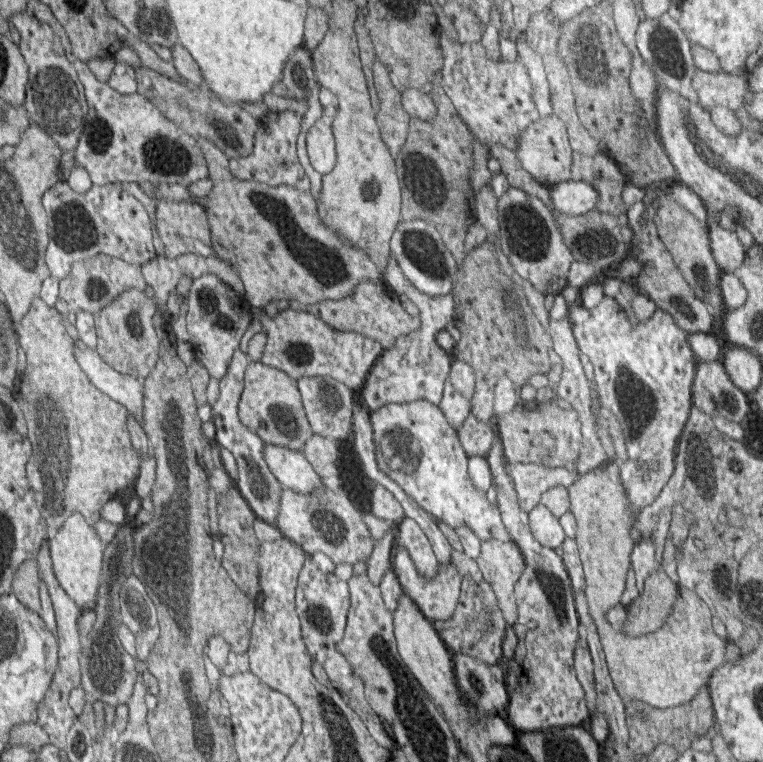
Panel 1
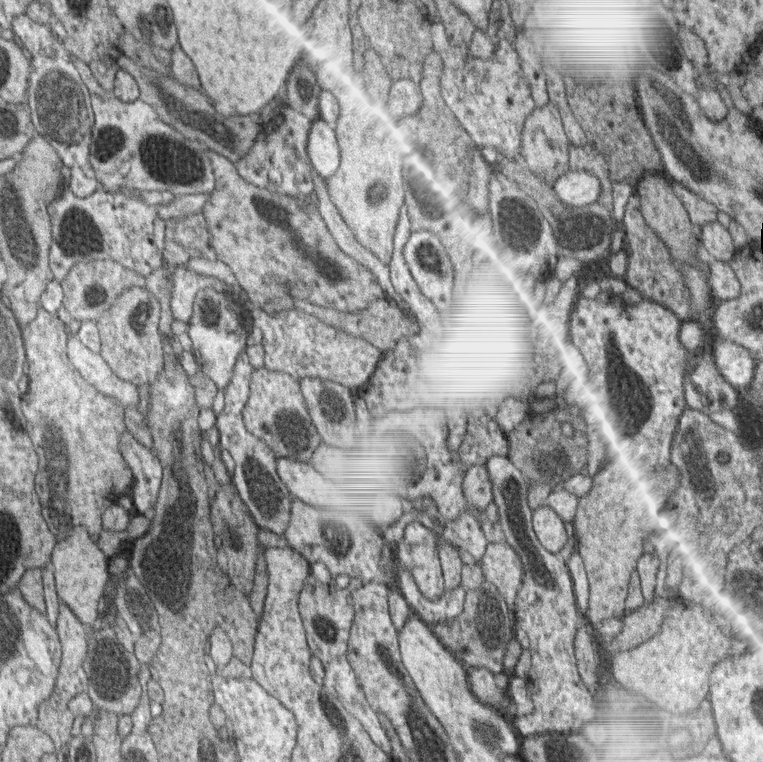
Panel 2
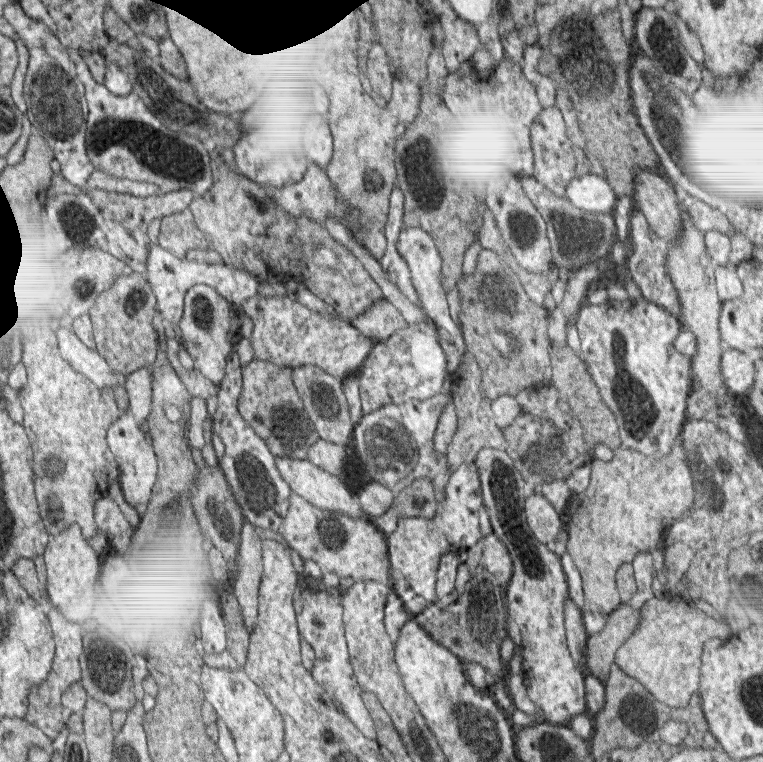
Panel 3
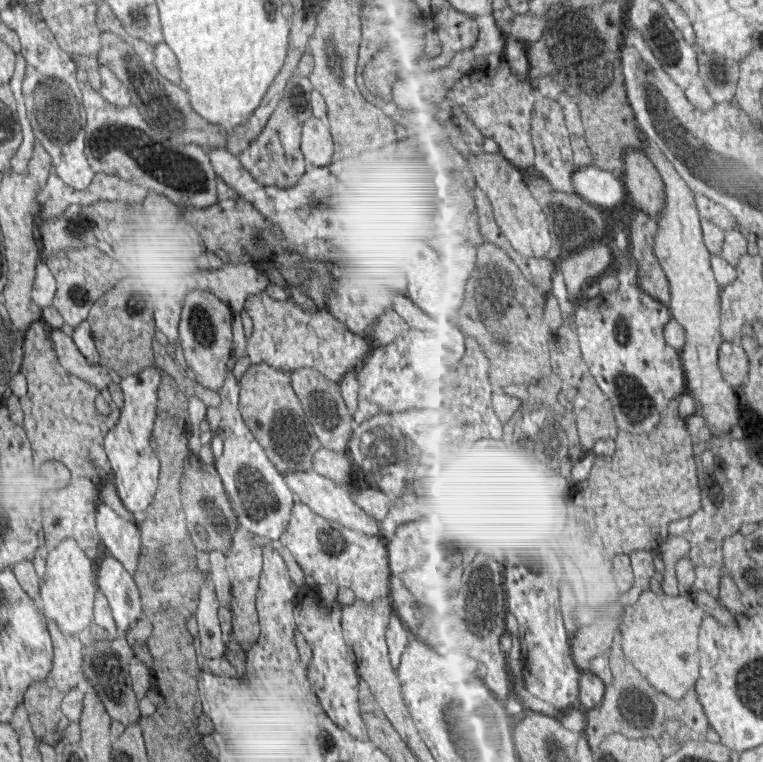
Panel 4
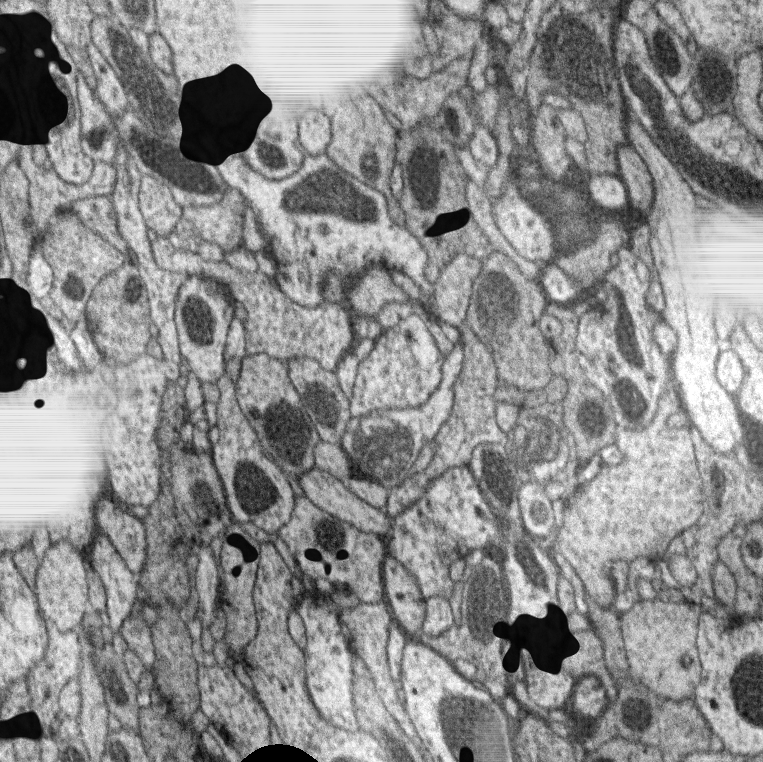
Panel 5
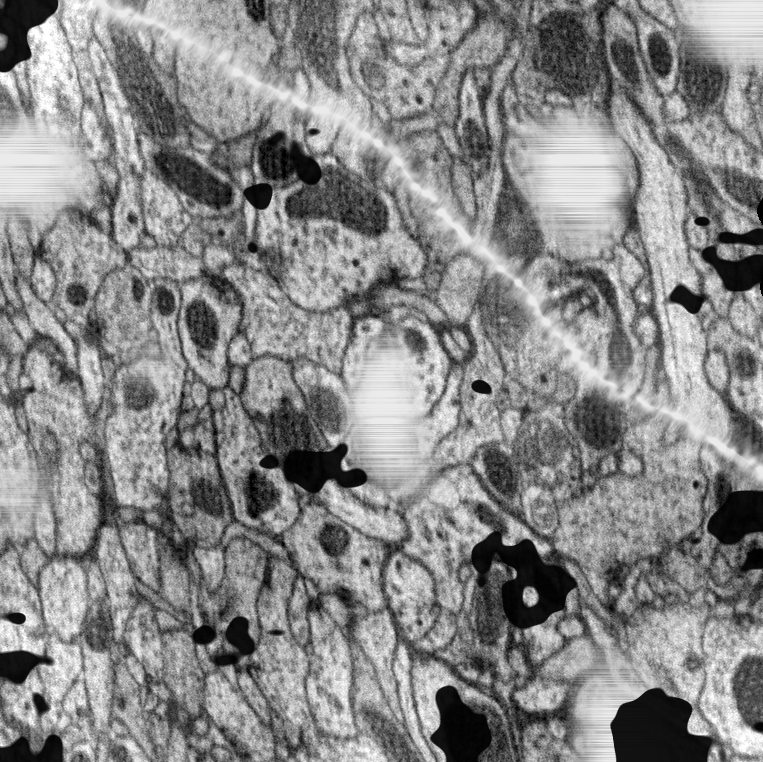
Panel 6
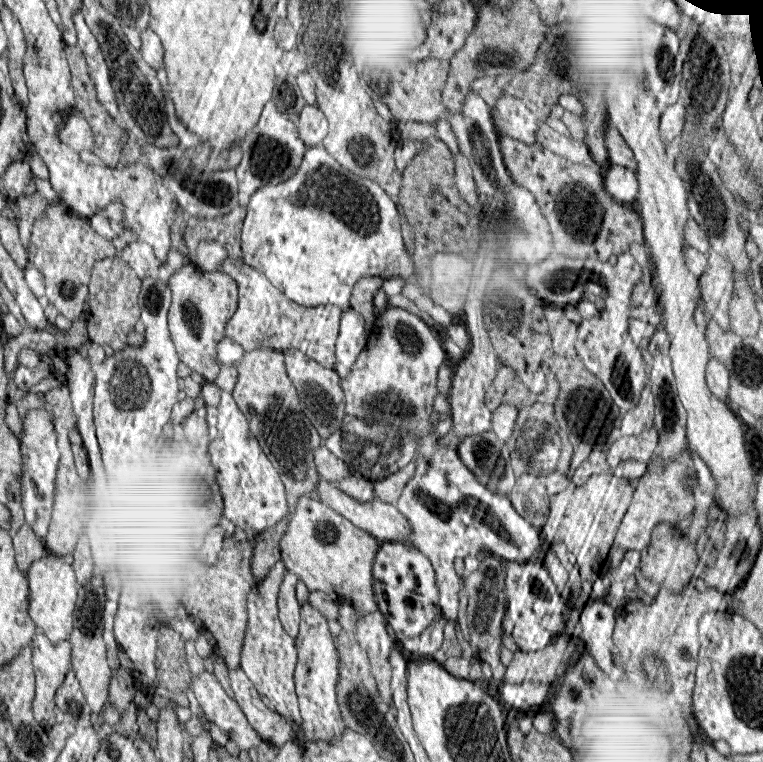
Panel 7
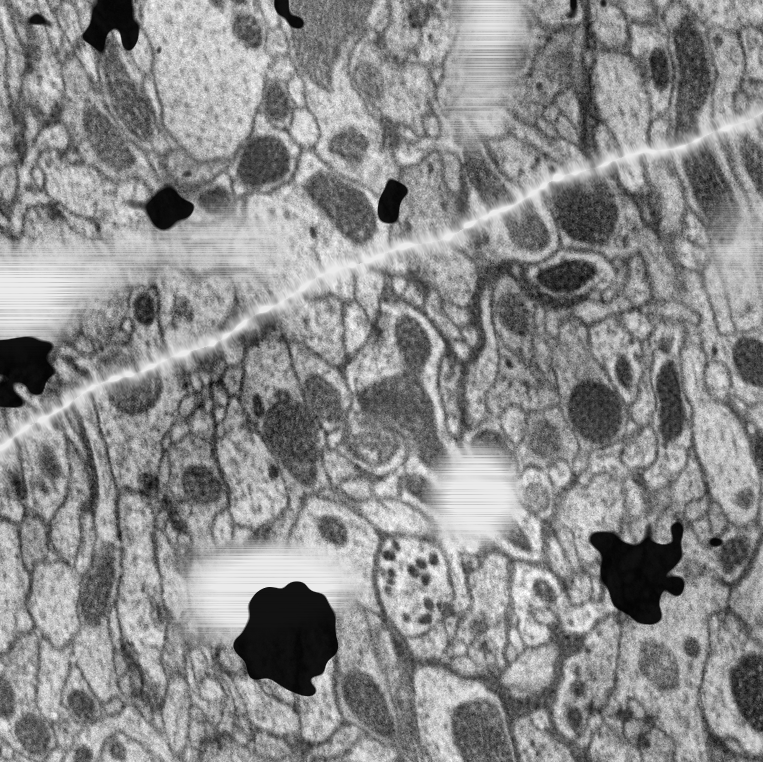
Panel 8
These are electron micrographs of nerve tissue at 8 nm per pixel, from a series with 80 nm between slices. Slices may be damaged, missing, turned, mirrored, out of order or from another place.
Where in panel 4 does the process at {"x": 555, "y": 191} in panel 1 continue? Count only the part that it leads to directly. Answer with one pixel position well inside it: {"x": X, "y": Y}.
{"x": 594, "y": 185}

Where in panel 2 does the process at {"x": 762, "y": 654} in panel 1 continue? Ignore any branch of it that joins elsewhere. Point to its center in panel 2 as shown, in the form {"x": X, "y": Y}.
{"x": 762, "y": 703}

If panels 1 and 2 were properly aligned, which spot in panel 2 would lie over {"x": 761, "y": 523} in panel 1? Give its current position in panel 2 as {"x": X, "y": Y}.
{"x": 756, "y": 516}

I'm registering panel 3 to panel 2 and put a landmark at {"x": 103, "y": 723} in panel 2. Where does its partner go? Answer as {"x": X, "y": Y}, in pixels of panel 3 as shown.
{"x": 98, "y": 716}

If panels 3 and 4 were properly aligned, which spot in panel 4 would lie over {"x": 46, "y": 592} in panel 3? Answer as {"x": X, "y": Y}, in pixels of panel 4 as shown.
{"x": 47, "y": 599}

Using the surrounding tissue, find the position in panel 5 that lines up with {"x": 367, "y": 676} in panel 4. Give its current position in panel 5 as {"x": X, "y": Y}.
{"x": 366, "y": 669}

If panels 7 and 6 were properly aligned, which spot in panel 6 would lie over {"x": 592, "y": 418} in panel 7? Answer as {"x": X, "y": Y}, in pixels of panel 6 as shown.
{"x": 599, "y": 422}

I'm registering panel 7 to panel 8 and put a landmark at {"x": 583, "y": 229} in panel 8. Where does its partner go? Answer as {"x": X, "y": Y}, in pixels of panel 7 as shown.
{"x": 576, "y": 232}

